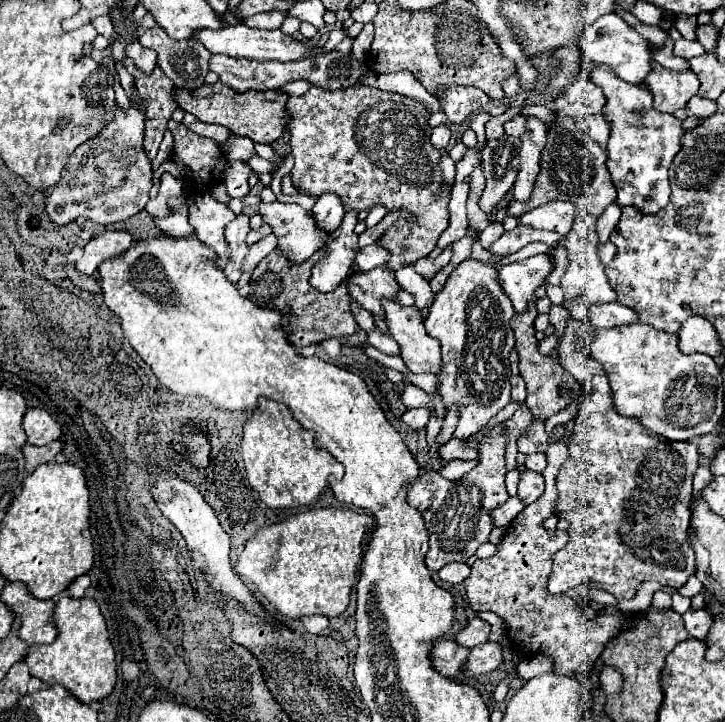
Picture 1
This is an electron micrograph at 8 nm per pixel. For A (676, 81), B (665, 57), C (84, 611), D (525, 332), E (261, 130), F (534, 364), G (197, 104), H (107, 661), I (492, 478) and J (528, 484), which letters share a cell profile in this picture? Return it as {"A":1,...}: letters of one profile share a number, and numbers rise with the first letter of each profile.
{"A":1,"B":2,"C":3,"D":4,"E":5,"F":4,"G":5,"H":3,"I":6,"J":7}

